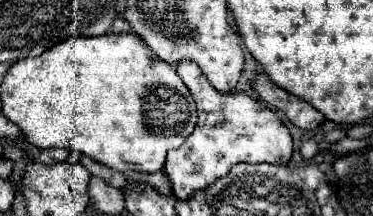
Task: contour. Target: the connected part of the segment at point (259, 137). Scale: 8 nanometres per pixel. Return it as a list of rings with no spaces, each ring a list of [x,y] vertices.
[[[190,60],[178,62],[176,70],[178,76],[188,86],[188,90],[192,92],[192,98],[198,106],[198,124],[194,132],[178,150],[170,150],[164,166],[164,172],[170,178],[176,198],[186,200],[194,190],[202,190],[214,184],[220,176],[226,176],[228,170],[238,162],[246,164],[268,162],[284,166],[290,160],[292,138],[288,128],[274,110],[262,106],[258,100],[252,100],[242,92],[238,94],[218,92],[206,80],[200,68]]]

